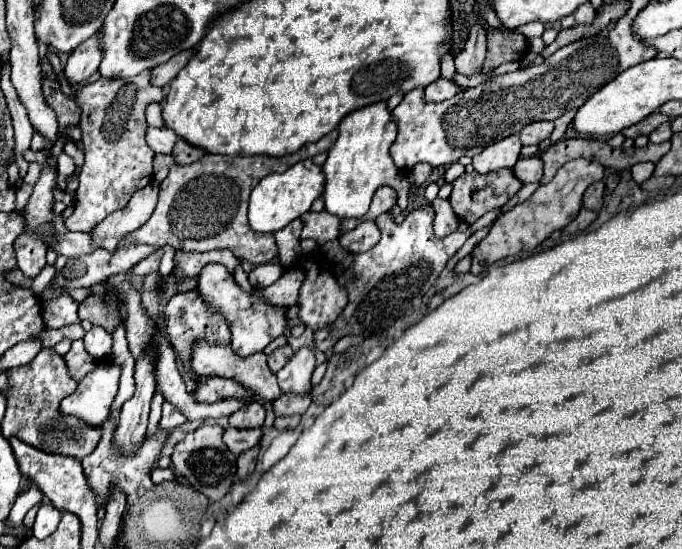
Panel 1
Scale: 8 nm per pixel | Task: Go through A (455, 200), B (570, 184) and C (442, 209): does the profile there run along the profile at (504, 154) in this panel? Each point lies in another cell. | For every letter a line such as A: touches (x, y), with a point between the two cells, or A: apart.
A: touches (492, 170)
B: apart
C: apart

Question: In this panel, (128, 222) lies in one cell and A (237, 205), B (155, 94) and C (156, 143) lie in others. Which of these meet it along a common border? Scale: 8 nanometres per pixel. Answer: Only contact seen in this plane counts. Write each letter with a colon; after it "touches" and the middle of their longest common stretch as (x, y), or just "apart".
A: touches (147, 219)
B: touches (123, 207)
C: apart

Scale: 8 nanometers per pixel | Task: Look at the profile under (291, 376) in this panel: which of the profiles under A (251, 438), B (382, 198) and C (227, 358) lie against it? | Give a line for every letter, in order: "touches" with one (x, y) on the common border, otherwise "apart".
A: apart
B: apart
C: touches (278, 384)

